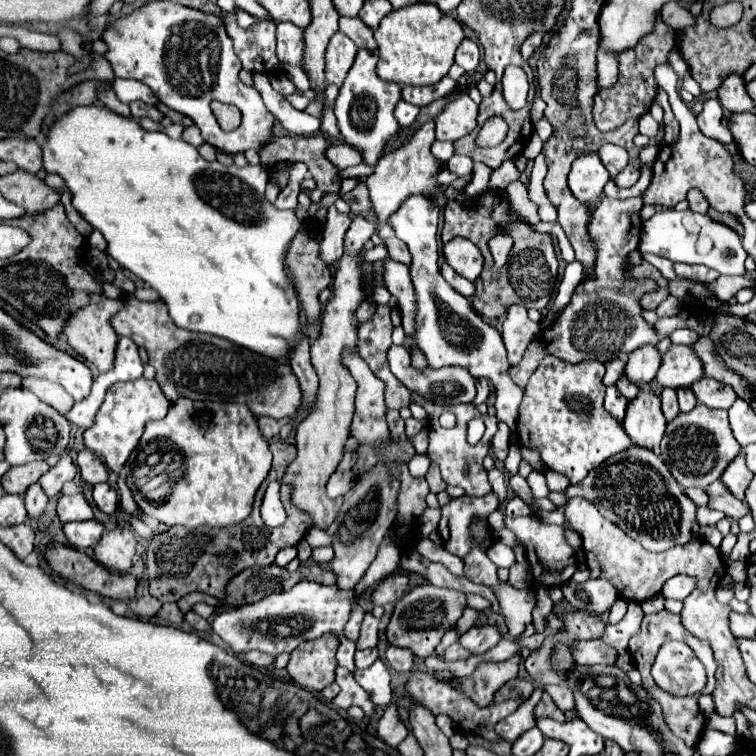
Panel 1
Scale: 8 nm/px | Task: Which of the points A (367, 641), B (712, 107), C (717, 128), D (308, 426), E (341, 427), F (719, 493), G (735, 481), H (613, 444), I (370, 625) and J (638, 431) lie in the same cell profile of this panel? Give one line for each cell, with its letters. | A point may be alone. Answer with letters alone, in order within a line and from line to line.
A I
B C
D E
F
G
H
J

